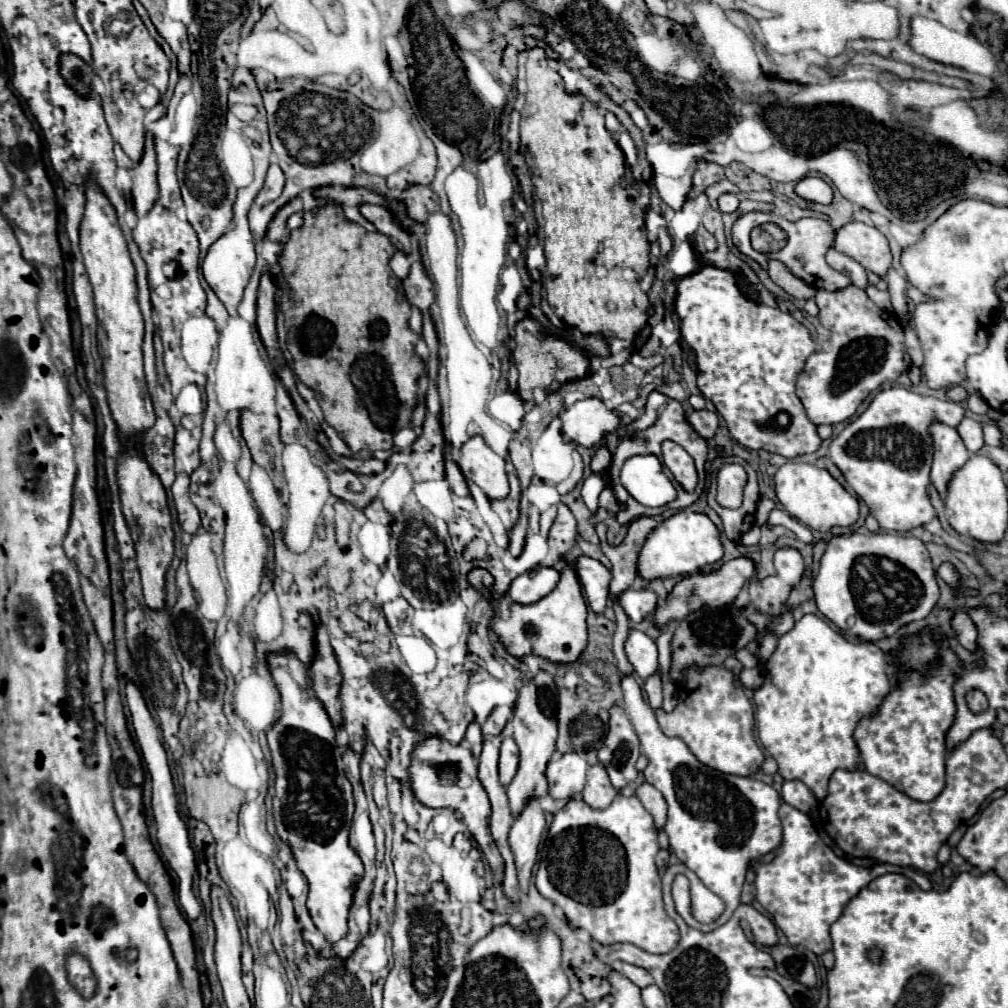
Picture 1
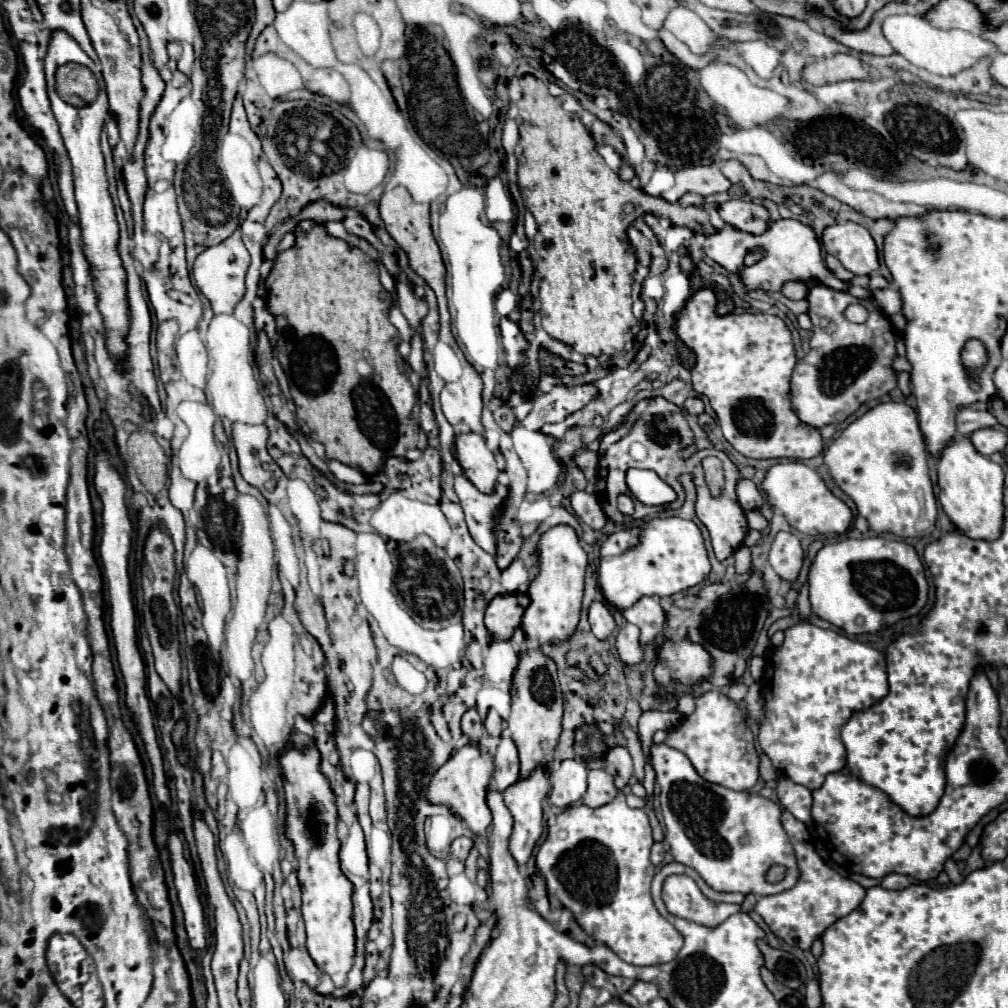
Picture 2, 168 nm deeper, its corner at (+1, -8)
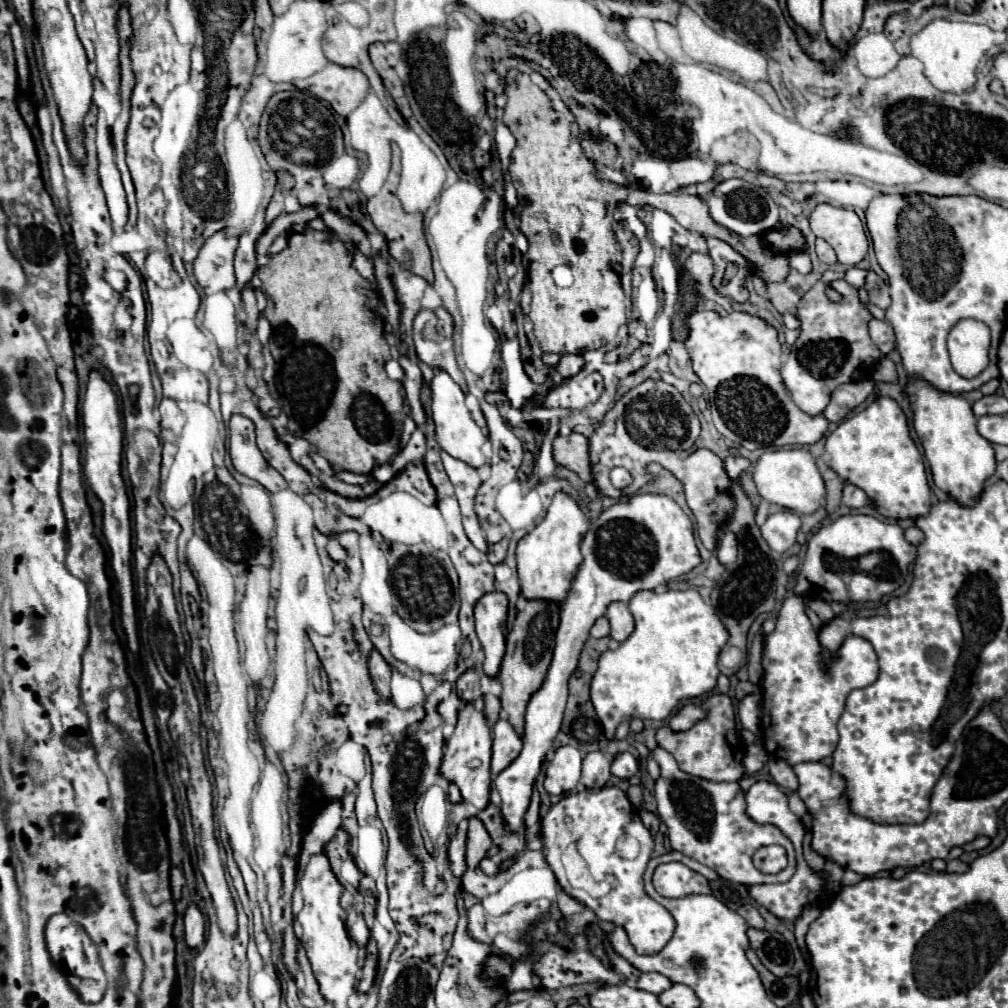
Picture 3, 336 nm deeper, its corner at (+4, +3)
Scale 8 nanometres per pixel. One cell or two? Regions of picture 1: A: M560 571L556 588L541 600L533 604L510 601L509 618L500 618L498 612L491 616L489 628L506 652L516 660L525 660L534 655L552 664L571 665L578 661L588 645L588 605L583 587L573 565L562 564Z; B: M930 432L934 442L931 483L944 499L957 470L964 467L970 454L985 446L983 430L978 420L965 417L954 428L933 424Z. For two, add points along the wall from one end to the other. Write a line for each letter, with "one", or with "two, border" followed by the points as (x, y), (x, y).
A: one
B: two, border (955, 427), (963, 445), (970, 453)

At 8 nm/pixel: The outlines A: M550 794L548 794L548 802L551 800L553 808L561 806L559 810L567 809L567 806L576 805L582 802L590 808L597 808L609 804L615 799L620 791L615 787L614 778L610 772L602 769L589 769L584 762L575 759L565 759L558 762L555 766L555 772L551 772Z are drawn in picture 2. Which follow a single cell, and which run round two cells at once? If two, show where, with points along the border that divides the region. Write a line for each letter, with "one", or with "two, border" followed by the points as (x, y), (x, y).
A: two, border (589, 769), (587, 771), (587, 787), (581, 801)

